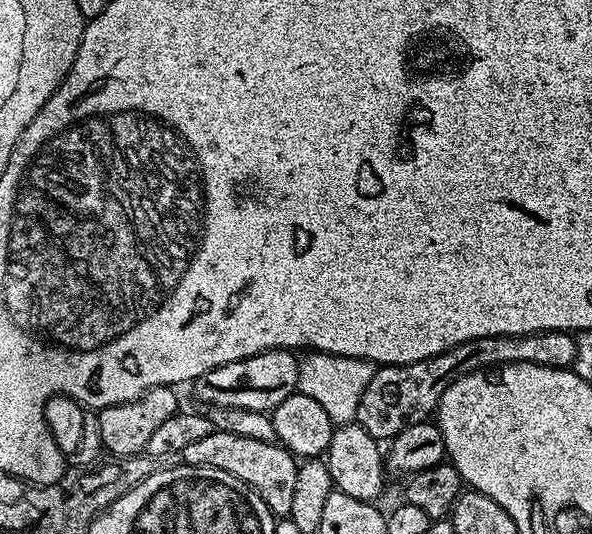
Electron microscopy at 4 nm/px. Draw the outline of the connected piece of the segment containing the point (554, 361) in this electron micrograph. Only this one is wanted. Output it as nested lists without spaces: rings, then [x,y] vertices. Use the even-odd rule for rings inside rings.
[[[546,331],[521,337],[487,337],[462,343],[445,353],[409,365],[381,365],[374,379],[362,391],[356,421],[377,439],[396,437],[415,421],[429,420],[440,406],[442,395],[450,383],[479,369],[490,369],[510,363],[549,365],[555,369],[571,369],[576,354],[576,338],[571,333]]]

